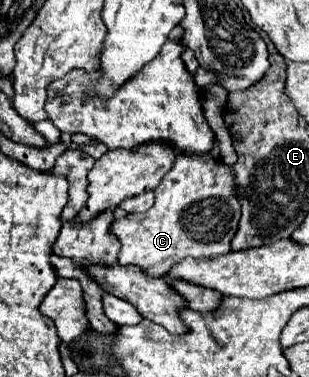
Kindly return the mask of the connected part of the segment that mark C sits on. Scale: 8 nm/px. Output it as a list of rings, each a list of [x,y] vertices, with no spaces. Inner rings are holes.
[[[178,155],[178,157],[176,157],[176,163],[174,163],[174,167],[172,167],[172,171],[162,179],[162,183],[154,189],[154,193],[156,193],[156,203],[154,203],[146,213],[132,213],[132,215],[126,215],[124,219],[116,219],[116,221],[112,223],[112,233],[116,233],[118,239],[120,239],[120,243],[122,243],[122,249],[120,249],[120,255],[118,255],[118,259],[120,259],[122,265],[138,265],[138,267],[142,267],[148,275],[152,275],[152,277],[162,277],[162,275],[166,275],[166,273],[170,271],[170,267],[174,267],[176,263],[180,263],[180,261],[186,259],[186,257],[196,257],[196,259],[200,259],[200,257],[218,257],[218,255],[230,253],[230,241],[232,241],[232,237],[236,235],[238,221],[240,221],[240,201],[238,201],[238,197],[236,197],[236,179],[234,179],[234,175],[232,175],[232,167],[230,167],[230,165],[222,163],[220,159],[212,159],[212,157],[188,157],[188,155]]]

